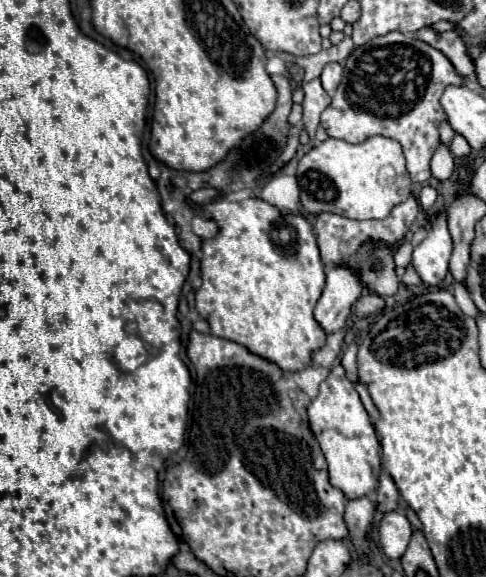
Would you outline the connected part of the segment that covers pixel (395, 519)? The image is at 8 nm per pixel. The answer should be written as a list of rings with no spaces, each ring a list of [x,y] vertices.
[[[392,511],[382,517],[378,525],[378,533],[380,533],[380,545],[384,553],[390,559],[400,559],[412,539],[412,525],[406,519],[406,515]]]

